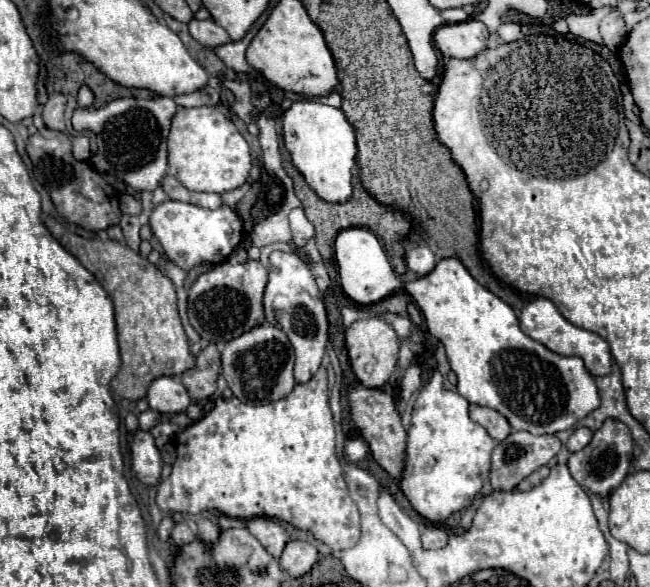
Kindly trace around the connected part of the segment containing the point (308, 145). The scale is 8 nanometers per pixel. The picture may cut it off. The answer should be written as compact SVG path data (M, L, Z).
M315 100L295 102L283 116L283 138L295 168L305 176L305 182L317 196L325 202L347 202L351 198L357 142L353 126L339 108Z

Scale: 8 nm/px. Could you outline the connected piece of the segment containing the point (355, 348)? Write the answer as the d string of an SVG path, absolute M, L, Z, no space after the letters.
M367 318L367 320L353 322L353 326L349 326L349 330L345 334L345 346L349 352L353 372L365 388L383 388L389 382L389 378L397 366L399 338L387 322L383 322L379 318Z

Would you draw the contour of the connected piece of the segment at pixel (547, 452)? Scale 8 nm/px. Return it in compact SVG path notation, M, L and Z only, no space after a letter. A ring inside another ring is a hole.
M511 432L503 442L499 442L493 450L491 460L491 488L493 490L513 490L517 482L521 482L525 476L529 476L539 466L547 464L561 448L561 442L555 434L543 434L535 436L529 432Z

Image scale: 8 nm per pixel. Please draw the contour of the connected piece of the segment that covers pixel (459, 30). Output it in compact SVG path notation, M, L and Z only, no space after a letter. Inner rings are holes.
M471 18L461 24L445 24L435 32L435 44L445 58L475 58L487 48L489 30Z

